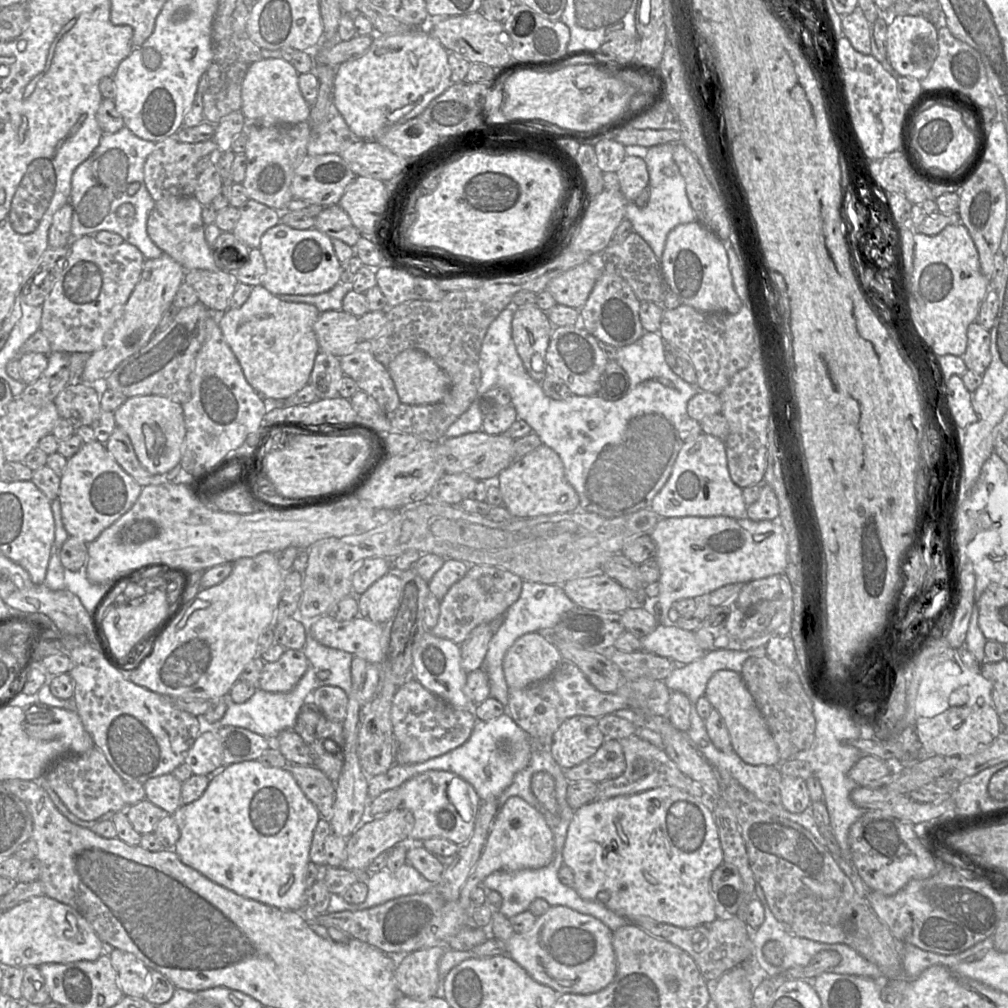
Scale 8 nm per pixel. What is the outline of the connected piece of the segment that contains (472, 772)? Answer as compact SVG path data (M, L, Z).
M508 713L492 720L478 720L471 736L461 746L424 762L409 765L394 764L385 773L369 777L368 796L372 800L389 789L400 787L418 774L429 770L443 770L455 773L469 782L481 800L498 799L511 785L515 775L528 765L533 750L533 739Z

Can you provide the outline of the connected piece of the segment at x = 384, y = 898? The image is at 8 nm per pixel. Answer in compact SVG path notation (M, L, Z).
M405 863L395 872L384 868L368 877L368 893L361 904L349 904L341 895L331 894L327 913L360 911L381 905L390 900L429 891L433 883L428 881L411 864Z

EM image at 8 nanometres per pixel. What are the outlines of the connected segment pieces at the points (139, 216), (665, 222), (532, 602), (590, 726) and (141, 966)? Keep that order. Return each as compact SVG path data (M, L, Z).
M125 126L116 133L102 134L97 147L72 175L69 199L73 208L72 239L109 231L137 247L145 260L155 259L163 254L149 238L146 229L155 201L144 183L144 164L155 145L152 141L137 137Z
M672 144L649 147L644 158L649 174L650 199L645 207L638 207L634 202L626 205L626 219L651 247L657 260L661 261L668 234L678 225L697 221L696 213L686 194L685 180L672 156Z
M523 581L521 595L507 609L505 621L493 635L482 664L482 668L486 671L490 680L490 697L499 699L504 704L507 704L510 689L505 679L503 660L506 652L515 641L531 632L547 635L558 624L562 615L575 607L579 606L567 596L562 585Z
M574 716L556 730L548 751L561 768L568 769L592 757L605 739L597 718Z
M117 948L109 957L124 996L145 998L150 969L135 955Z

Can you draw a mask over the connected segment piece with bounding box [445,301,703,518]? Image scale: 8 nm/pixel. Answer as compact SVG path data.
M511 303L489 325L482 341L479 367L481 381L477 399L453 422L445 438L457 437L482 429L484 416L480 410L479 397L495 387L506 388L511 396L518 419L525 420L537 434L542 444L552 448L561 458L567 481L579 496L579 510L596 513L606 518L616 518L650 508L656 494L668 481L677 455L684 444L679 435L679 425L689 417L687 403L701 390L689 384L673 372L664 355L664 340L659 332L647 332L634 343L617 348L616 361L629 377L629 390L618 400L606 400L596 395L572 394L565 399L555 400L545 394L540 382L526 370L512 338L512 319L519 306Z

